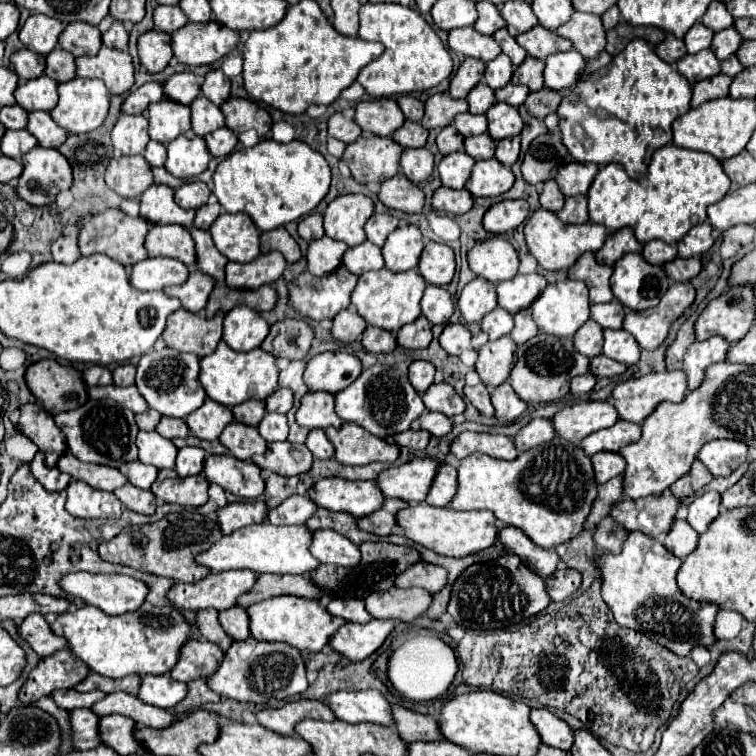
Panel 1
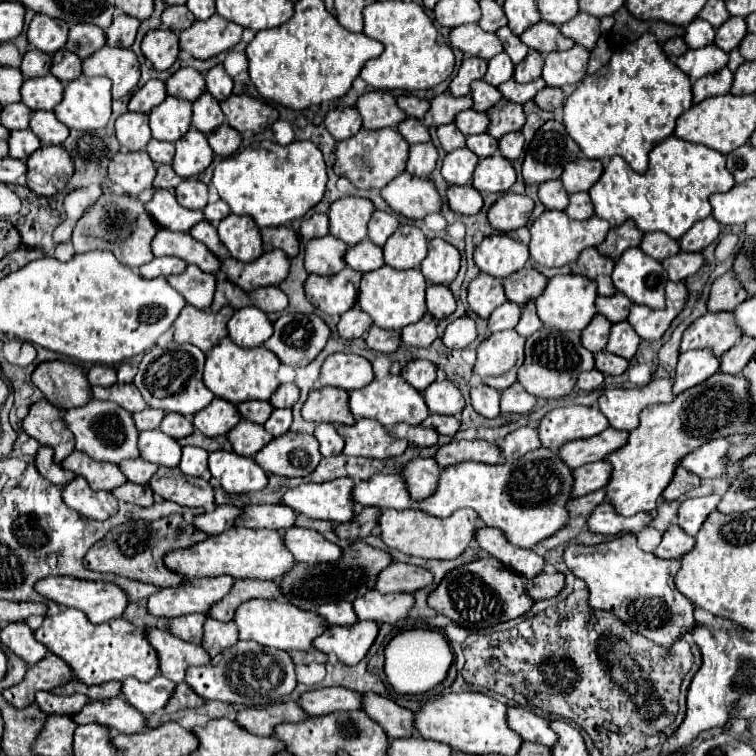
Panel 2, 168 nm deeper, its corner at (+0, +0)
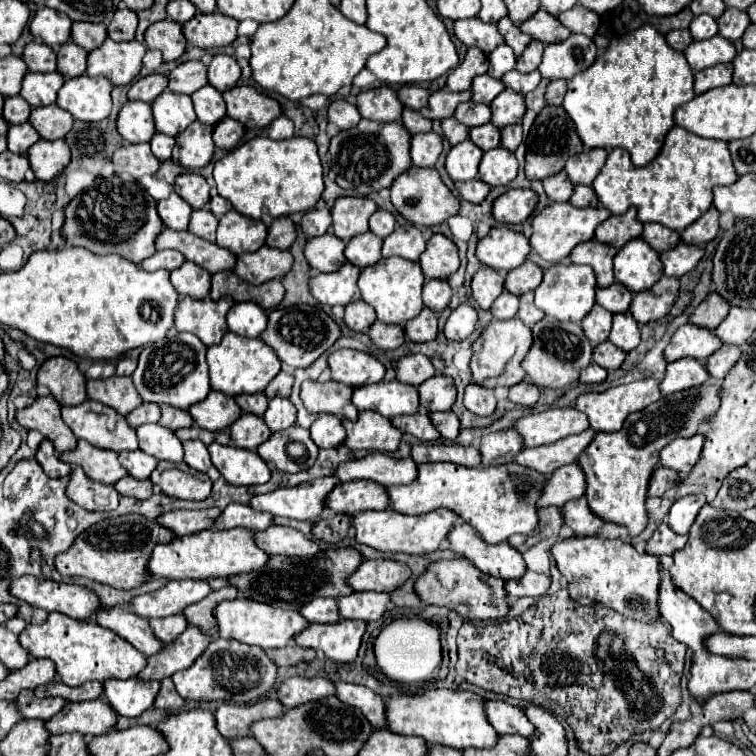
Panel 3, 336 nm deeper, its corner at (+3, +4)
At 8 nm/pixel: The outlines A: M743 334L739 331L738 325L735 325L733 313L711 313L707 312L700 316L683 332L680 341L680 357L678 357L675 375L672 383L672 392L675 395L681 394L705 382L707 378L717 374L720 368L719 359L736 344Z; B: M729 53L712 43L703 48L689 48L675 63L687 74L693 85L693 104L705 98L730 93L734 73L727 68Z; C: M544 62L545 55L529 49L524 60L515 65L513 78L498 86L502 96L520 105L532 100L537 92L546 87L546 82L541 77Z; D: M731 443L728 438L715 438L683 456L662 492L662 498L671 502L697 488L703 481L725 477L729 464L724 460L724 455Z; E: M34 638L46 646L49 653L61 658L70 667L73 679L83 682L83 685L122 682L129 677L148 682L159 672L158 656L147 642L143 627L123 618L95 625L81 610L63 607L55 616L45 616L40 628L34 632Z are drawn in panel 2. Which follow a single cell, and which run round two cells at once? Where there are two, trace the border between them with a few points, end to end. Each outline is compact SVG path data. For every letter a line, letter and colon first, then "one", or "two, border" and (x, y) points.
A: two, border (680, 353), (690, 349), (707, 348), (718, 359)
B: two, border (726, 67), (702, 75), (692, 82)
C: two, border (513, 76), (521, 83), (540, 77)
D: two, border (678, 465), (695, 473), (703, 480)
E: one

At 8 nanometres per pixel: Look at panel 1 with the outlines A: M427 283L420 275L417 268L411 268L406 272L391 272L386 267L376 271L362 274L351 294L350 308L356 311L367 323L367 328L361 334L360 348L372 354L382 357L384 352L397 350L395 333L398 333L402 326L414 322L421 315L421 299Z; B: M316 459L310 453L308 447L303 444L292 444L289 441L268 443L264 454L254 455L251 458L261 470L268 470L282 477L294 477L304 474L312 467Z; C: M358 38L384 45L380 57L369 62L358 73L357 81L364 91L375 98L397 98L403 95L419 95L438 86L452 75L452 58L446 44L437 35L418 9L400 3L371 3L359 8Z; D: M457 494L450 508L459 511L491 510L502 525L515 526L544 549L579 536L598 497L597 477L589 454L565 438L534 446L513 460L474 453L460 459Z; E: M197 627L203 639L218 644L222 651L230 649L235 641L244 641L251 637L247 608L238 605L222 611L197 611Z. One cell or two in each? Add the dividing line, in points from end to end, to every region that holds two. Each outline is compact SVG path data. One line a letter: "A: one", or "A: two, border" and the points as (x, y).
A: two, border (367, 325), (381, 327), (394, 333)
B: one
C: one
D: one
E: two, border (219, 611), (219, 622), (235, 640)

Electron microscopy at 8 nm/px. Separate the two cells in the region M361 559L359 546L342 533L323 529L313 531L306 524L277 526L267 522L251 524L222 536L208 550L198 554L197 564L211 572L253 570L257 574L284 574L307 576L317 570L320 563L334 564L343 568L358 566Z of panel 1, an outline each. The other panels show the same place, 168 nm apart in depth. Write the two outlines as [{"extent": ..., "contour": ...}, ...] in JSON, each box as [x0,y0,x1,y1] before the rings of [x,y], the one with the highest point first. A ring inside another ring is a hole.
[{"extent":[197,522,320,576],"contour":[[[267,522],[251,524],[222,536],[208,550],[198,554],[197,564],[211,572],[253,570],[257,574],[284,574],[307,576],[320,566],[318,558],[310,553],[313,530],[306,524],[277,526]]]},{"extent":[310,529,361,568],"contour":[[[330,529],[313,531],[310,553],[322,564],[334,564],[343,568],[358,566],[361,559],[359,546],[342,536],[342,533]]]}]

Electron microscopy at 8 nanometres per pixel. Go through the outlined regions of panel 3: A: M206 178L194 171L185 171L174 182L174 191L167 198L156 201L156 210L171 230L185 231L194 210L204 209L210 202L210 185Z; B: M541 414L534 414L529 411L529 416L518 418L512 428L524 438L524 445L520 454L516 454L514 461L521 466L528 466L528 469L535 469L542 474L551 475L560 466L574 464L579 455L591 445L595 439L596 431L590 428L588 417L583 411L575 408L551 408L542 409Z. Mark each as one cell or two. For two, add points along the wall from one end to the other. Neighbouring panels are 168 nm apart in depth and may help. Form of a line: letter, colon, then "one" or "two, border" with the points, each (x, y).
A: two, border (174, 190), (184, 199), (194, 209)
B: two, border (589, 428), (584, 429), (580, 433), (561, 437), (550, 444), (525, 447)

